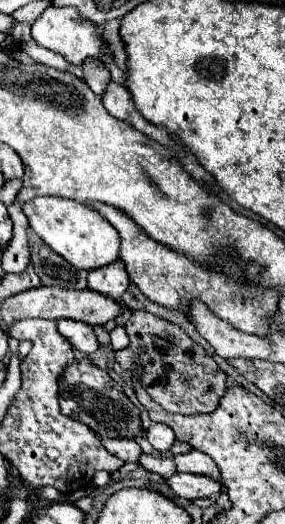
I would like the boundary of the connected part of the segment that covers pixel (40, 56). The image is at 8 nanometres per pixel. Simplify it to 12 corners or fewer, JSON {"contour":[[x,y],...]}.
{"contour":[[23,42],[21,50],[35,62],[65,70],[69,66],[63,56],[35,44]]}

